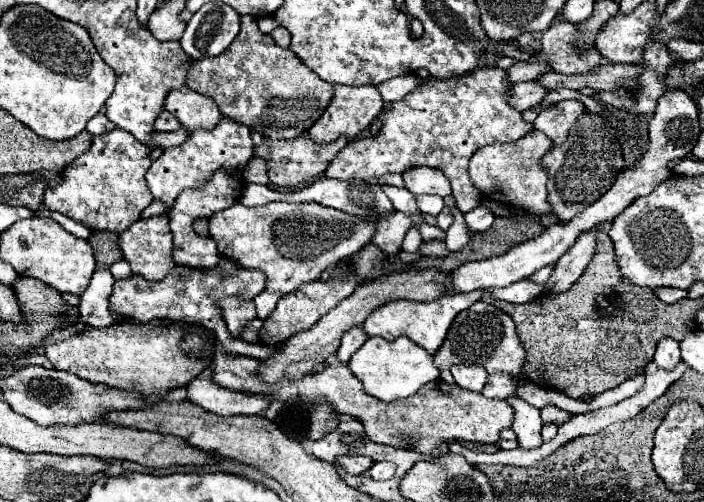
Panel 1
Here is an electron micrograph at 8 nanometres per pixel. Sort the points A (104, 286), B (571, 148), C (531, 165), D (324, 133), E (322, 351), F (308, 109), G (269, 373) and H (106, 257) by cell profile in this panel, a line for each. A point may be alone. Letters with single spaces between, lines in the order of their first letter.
A
B
C
D
E G
F
H

